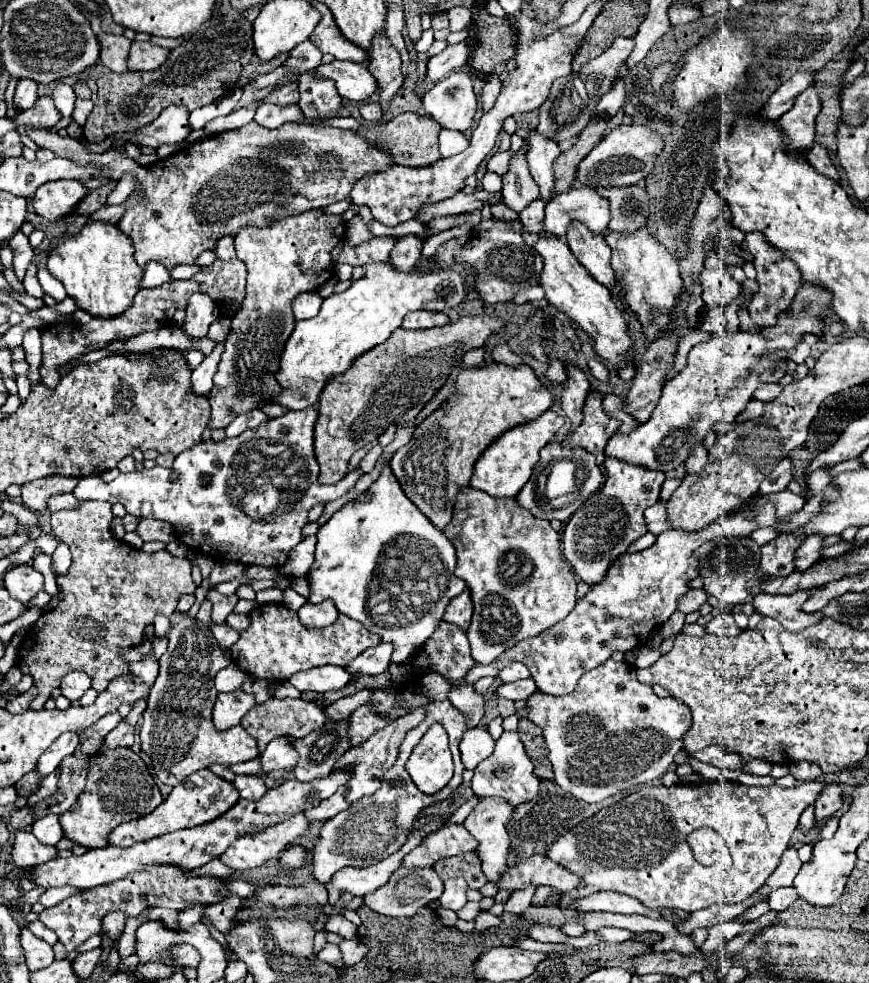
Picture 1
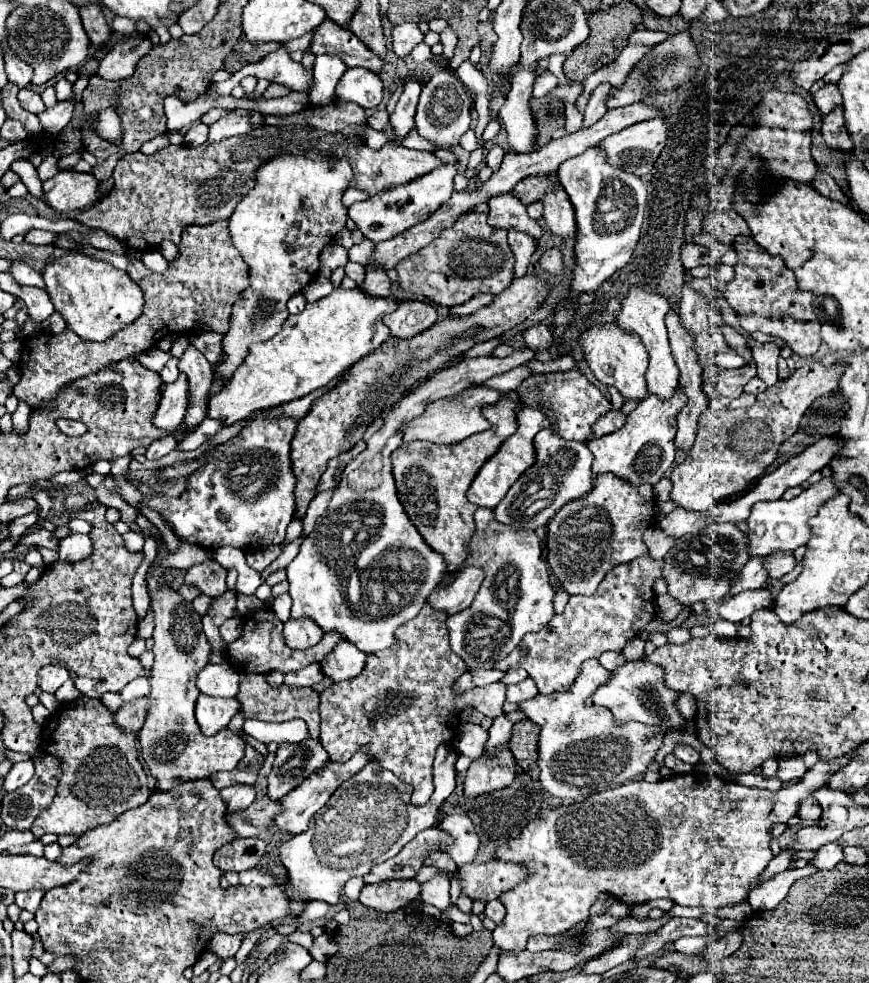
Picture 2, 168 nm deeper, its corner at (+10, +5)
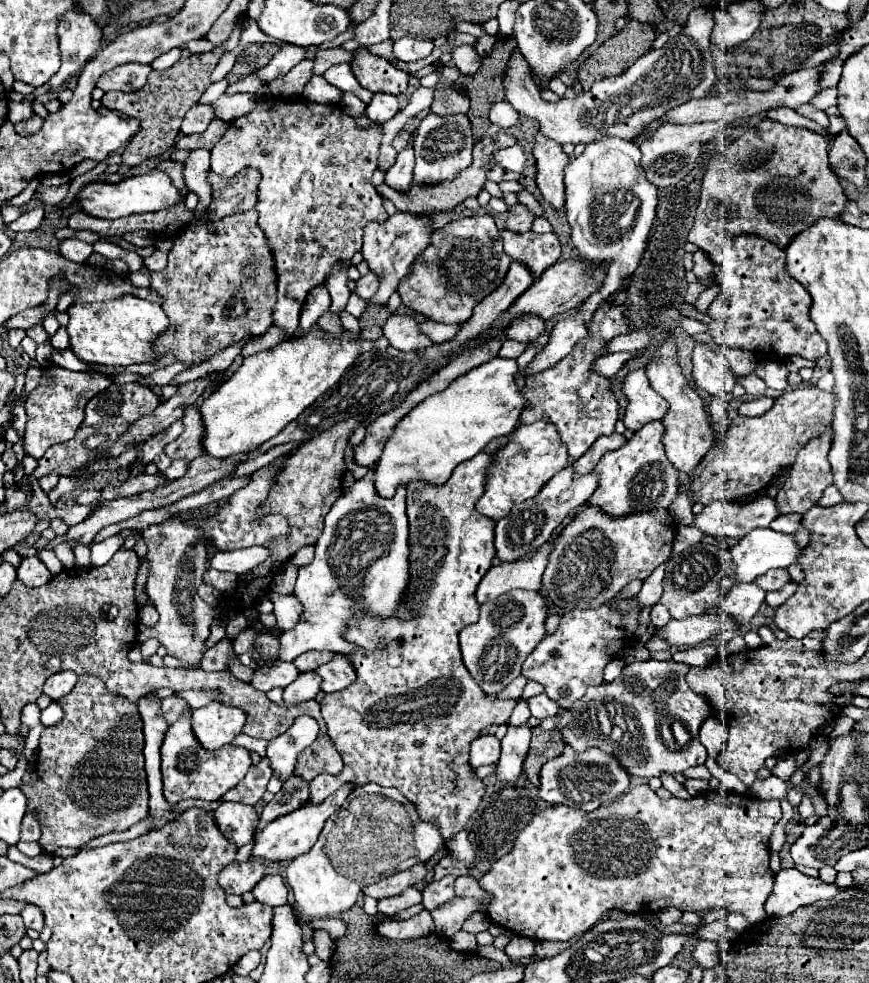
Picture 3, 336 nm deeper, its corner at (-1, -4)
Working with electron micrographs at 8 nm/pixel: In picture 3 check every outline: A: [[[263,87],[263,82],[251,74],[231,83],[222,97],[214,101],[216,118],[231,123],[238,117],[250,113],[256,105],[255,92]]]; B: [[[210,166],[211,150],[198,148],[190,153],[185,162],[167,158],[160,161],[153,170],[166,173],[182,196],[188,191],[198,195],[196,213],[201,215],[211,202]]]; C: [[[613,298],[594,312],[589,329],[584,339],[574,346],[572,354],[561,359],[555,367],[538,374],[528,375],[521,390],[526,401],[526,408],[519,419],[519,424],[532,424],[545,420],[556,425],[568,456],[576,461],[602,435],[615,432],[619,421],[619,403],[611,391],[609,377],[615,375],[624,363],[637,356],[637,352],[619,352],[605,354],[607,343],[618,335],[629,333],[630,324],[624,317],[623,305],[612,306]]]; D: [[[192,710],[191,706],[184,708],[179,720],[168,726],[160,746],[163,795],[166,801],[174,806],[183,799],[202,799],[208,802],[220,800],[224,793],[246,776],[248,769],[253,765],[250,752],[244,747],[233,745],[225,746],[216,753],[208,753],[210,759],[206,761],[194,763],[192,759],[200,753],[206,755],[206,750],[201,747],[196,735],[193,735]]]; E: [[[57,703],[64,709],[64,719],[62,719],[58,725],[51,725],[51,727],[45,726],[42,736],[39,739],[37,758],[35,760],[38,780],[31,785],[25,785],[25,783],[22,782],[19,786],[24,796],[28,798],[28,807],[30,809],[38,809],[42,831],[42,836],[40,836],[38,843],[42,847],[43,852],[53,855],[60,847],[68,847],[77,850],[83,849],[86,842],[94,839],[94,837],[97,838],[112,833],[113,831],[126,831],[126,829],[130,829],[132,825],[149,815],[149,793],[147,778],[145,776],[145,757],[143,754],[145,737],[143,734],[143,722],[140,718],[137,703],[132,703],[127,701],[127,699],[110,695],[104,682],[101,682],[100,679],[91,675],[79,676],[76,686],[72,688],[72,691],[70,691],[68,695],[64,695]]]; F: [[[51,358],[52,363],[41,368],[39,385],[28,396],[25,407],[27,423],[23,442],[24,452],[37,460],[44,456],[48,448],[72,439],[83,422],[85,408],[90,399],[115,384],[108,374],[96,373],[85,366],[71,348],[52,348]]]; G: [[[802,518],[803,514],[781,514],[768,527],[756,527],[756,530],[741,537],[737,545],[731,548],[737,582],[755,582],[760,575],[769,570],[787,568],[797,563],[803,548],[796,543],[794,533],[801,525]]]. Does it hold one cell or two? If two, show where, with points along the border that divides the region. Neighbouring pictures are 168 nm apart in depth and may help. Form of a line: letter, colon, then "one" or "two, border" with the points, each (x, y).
A: two, border (224, 94), (230, 95), (237, 92), (250, 92), (254, 94)
B: two, border (185, 162), (184, 181), (188, 190)
C: two, border (604, 354), (602, 353), (593, 361), (592, 368), (608, 378)
D: one
E: one
F: two, border (52, 363), (70, 370), (94, 372)
G: two, border (768, 526), (776, 530), (793, 533)

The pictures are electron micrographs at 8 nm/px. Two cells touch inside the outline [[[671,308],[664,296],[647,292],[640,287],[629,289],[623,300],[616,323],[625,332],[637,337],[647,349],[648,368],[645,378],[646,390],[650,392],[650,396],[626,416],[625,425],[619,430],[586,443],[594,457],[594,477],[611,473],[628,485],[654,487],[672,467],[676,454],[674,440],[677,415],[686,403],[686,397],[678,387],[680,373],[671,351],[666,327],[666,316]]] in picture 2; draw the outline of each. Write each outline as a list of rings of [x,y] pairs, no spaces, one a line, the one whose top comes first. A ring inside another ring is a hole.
[[[632,287],[623,300],[620,314],[616,318],[616,323],[621,329],[637,337],[645,345],[648,353],[648,368],[645,371],[646,390],[661,401],[668,401],[676,395],[680,377],[666,327],[666,316],[671,308],[669,301],[661,294],[650,293],[640,287]]]
[[[679,387],[676,389],[676,395],[668,401],[661,401],[654,395],[650,395],[626,416],[625,425],[619,430],[588,441],[586,444],[594,457],[592,462],[594,477],[611,473],[613,477],[627,482],[628,485],[656,486],[672,467],[676,454],[674,440],[677,431],[677,415],[685,403],[685,394],[682,394]]]

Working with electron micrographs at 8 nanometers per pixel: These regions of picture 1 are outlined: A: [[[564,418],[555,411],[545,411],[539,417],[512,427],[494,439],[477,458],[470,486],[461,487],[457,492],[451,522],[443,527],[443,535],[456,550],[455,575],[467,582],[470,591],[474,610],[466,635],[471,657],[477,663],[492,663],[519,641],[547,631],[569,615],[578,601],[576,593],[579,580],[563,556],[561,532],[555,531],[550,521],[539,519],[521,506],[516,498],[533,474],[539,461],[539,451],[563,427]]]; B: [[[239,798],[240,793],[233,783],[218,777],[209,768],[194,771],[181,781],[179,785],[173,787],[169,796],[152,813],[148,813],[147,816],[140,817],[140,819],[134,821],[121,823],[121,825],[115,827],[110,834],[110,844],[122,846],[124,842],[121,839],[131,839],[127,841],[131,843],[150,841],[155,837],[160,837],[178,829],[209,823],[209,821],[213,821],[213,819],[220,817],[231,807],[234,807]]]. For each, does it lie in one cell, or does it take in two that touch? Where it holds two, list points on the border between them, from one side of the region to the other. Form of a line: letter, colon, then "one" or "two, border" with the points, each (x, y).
A: two, border (470, 486), (484, 490), (494, 497), (515, 497)
B: one

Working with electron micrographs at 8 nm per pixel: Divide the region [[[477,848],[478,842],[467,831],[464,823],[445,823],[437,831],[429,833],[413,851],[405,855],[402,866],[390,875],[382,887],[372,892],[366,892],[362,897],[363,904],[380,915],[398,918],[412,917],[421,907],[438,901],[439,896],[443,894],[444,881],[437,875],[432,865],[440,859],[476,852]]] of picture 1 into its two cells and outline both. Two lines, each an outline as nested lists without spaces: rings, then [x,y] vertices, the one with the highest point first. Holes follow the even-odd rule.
[[[445,823],[405,855],[402,866],[420,868],[434,865],[440,859],[476,852],[478,842],[467,831],[464,823]]]
[[[400,866],[390,875],[388,881],[382,884],[382,887],[372,892],[366,892],[362,898],[363,904],[380,915],[405,918],[416,915],[421,907],[438,901],[443,891],[444,881],[437,875],[433,866],[420,868]]]

